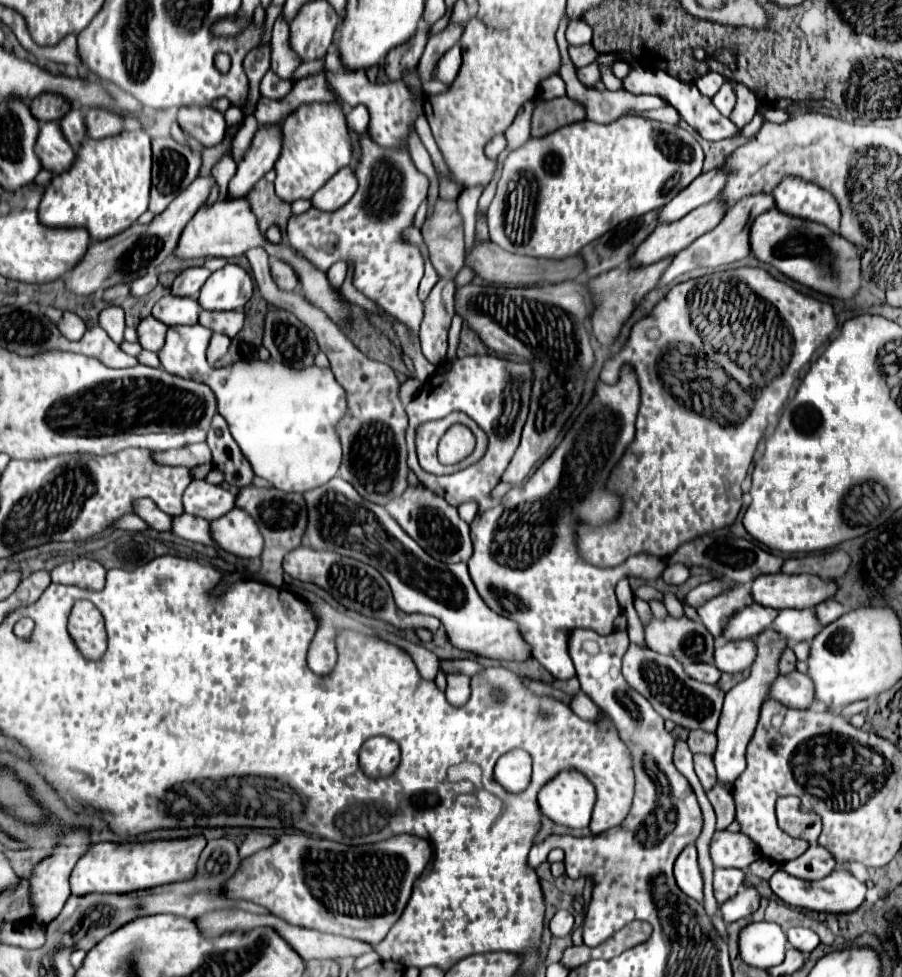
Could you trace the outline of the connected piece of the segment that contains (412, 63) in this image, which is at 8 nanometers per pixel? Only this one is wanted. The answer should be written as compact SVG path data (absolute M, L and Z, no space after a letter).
M422 21L420 23L420 31L416 31L416 35L404 43L404 47L396 47L396 51L390 51L386 55L386 75L390 81L398 81L404 77L406 71L416 69L416 63L422 57L422 51L426 47L428 41L428 25Z

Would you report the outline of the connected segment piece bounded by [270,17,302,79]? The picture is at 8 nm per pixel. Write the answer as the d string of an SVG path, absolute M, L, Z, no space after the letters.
M280 17L278 21L274 23L274 31L272 31L272 43L270 43L270 71L274 71L280 79L289 79L292 73L302 64L302 61L296 57L296 54L292 51L288 51L288 23L280 23Z

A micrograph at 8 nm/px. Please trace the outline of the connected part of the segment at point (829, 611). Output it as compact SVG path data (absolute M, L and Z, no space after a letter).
M828 599L828 601L822 601L820 605L814 607L814 613L816 613L816 619L820 623L820 627L826 627L830 625L832 621L836 621L840 615L844 615L844 607L840 603L836 603L834 599Z

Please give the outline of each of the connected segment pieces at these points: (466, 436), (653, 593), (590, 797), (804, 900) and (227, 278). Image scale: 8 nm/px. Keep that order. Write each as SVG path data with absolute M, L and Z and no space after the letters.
M452 425L444 437L440 439L438 445L438 457L440 463L450 465L450 463L458 463L464 457L468 457L474 449L474 435L470 429L466 429L464 425Z
M647 585L640 586L634 593L635 597L641 598L647 602L651 601L652 599L658 599L659 601L663 602L663 593L659 592L655 588Z
M564 771L564 775L558 775L552 783L546 783L538 793L542 813L556 825L570 829L588 827L594 801L596 791L592 783L574 771Z
M778 869L770 877L768 883L770 883L772 891L788 905L814 909L814 911L826 911L826 913L850 913L862 905L864 895L866 895L866 885L862 881L858 881L850 871L840 871L840 869L834 869L830 875L826 875L820 881L814 881L814 883L808 883L804 879L796 879L794 875L788 875L786 871Z
M226 265L214 271L200 291L198 303L206 311L234 311L244 309L254 293L252 277L238 265Z

